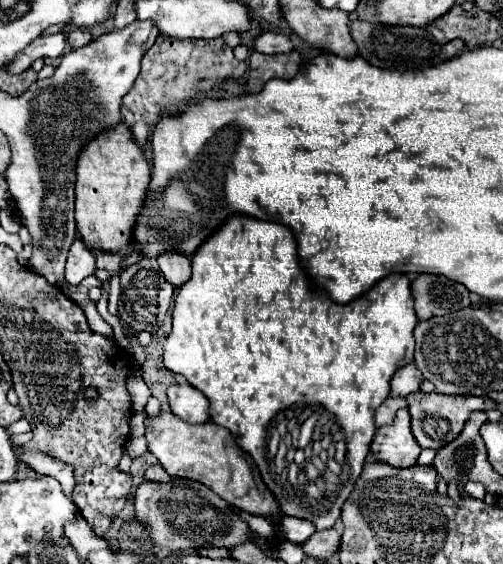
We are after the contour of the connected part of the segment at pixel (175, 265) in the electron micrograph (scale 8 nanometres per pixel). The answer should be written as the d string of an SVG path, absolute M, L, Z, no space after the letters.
M166 249L158 253L158 265L164 277L174 285L180 287L190 277L190 257L182 255L180 251Z

